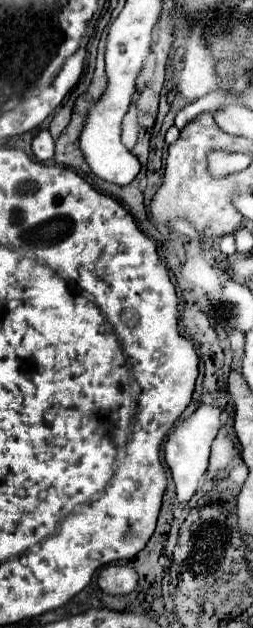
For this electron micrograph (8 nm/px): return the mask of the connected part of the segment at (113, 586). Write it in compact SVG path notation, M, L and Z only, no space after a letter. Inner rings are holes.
M109 564L101 568L99 578L97 578L99 590L111 596L125 596L131 594L137 586L137 574L131 566L121 566L121 564Z

